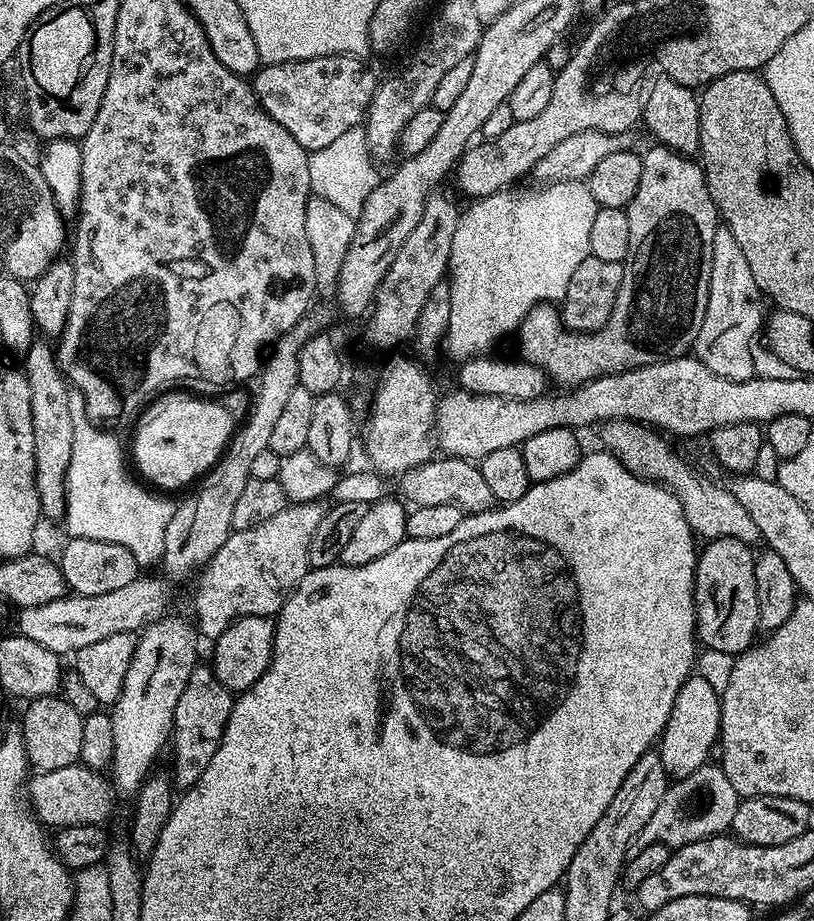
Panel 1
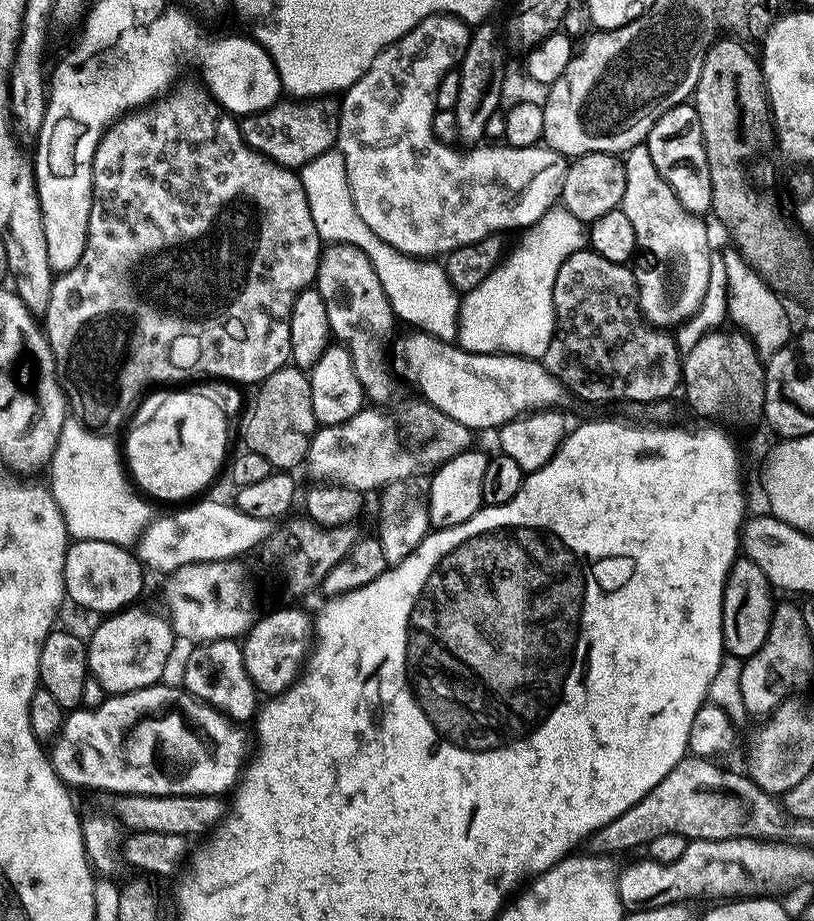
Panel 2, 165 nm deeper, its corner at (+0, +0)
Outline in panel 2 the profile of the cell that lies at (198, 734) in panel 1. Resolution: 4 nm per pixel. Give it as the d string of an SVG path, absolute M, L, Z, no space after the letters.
M211 640L191 650L193 652L184 660L184 691L201 704L217 708L233 722L251 721L258 711L258 693L250 674L246 674L243 647L236 640Z

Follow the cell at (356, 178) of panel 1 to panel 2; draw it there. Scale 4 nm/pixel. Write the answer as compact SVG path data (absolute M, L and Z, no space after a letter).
M338 150L318 154L306 162L298 172L302 190L306 190L306 202L310 202L310 218L318 226L321 241L328 244L349 244L370 258L370 266L382 282L382 290L390 298L390 306L396 314L397 321L413 324L413 329L425 332L439 340L455 341L460 317L461 293L444 273L444 265L428 258L413 258L405 252L394 250L390 242L382 242L366 222L362 222L350 194L350 182L346 178L346 162Z

